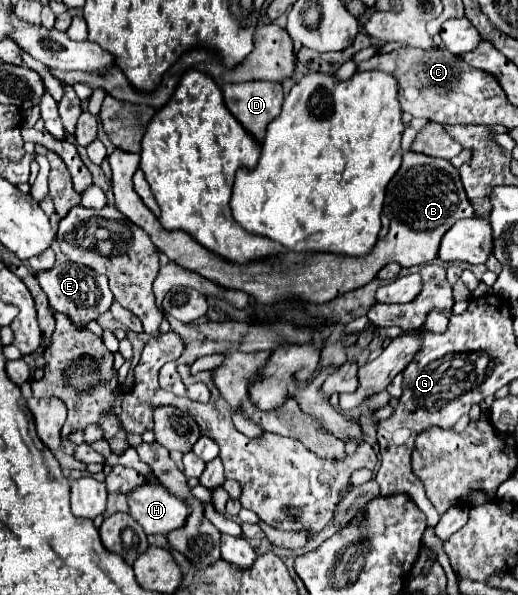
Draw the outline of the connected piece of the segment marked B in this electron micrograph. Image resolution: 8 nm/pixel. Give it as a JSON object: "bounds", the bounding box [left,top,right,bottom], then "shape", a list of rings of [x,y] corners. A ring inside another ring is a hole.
{"bounds":[108,150,476,304],"shape":[[[114,150],[108,156],[112,166],[112,184],[116,196],[116,208],[136,226],[150,234],[154,246],[162,250],[172,262],[198,272],[200,276],[216,282],[228,290],[240,290],[252,296],[260,304],[276,304],[286,300],[300,300],[300,302],[316,302],[324,304],[332,298],[356,290],[370,280],[376,278],[376,272],[386,266],[388,262],[398,262],[400,266],[422,266],[438,258],[440,240],[454,226],[456,220],[474,218],[476,212],[462,188],[458,170],[440,158],[420,156],[416,152],[406,152],[400,170],[390,180],[386,190],[384,212],[390,218],[388,234],[376,242],[376,246],[362,258],[354,256],[340,256],[330,252],[286,252],[278,256],[270,256],[264,260],[248,262],[248,264],[230,264],[210,250],[202,248],[190,234],[186,232],[168,232],[162,228],[158,218],[146,208],[146,204],[138,198],[132,186],[132,176],[140,166],[140,154],[126,154],[122,150]]]}

